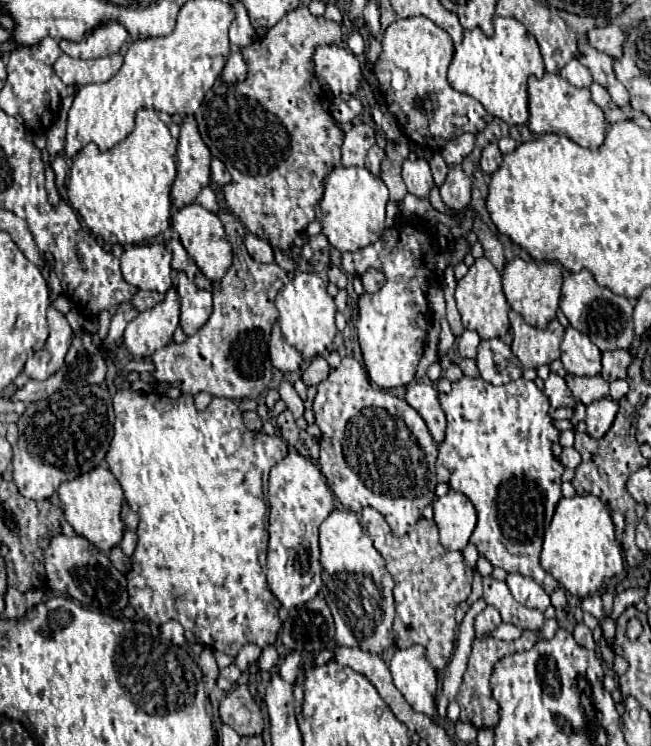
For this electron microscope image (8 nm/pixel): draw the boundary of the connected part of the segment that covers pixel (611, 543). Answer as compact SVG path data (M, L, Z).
M575 495L569 499L563 497L557 503L555 517L544 533L541 567L551 573L573 597L581 599L595 593L605 579L623 571L623 555L613 533L611 511L599 497Z

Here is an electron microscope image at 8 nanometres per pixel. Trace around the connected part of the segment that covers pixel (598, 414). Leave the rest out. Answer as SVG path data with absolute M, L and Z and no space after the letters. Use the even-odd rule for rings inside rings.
M605 397L605 399L591 403L591 407L587 407L587 419L585 419L587 433L593 439L601 439L609 431L609 427L613 425L617 409L619 409L619 405L611 397Z

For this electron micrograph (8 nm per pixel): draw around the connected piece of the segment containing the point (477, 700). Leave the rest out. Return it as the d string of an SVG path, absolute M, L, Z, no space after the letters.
M487 637L483 641L475 639L473 653L469 657L469 665L467 665L467 671L463 675L461 689L457 693L457 701L459 701L459 707L461 707L461 721L473 723L477 729L495 727L499 723L499 705L491 695L491 675L493 675L495 665L505 655L511 655L511 653L515 653L515 645L509 643L509 641L501 641L501 639L493 639L493 637Z

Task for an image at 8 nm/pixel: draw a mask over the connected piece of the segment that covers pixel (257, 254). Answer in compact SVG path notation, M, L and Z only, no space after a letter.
M247 233L245 245L247 245L249 255L251 255L255 261L259 261L259 263L273 263L273 261L275 261L275 257L273 257L273 247L271 247L267 241L259 239L257 235Z

